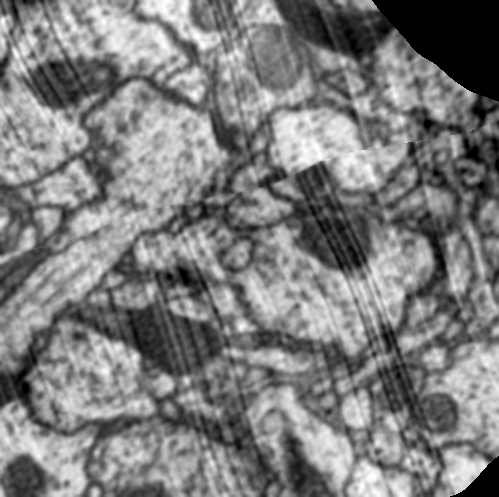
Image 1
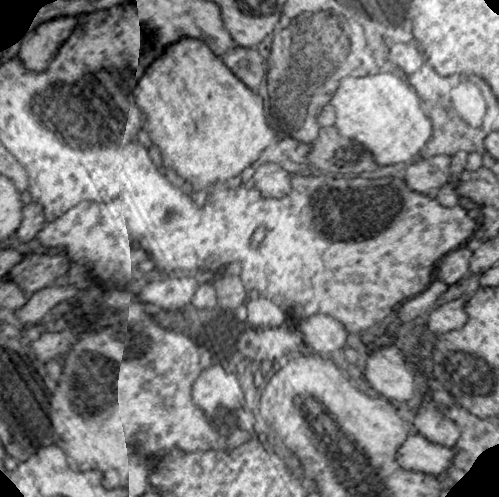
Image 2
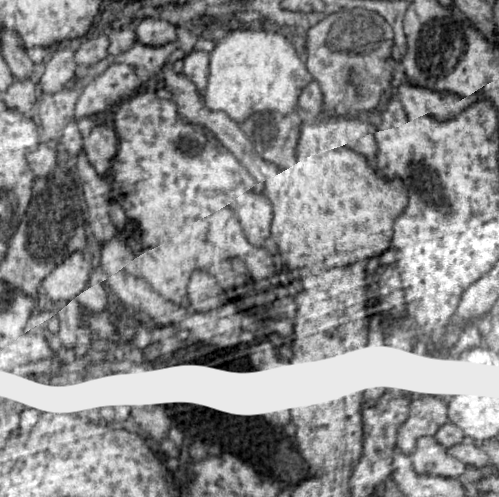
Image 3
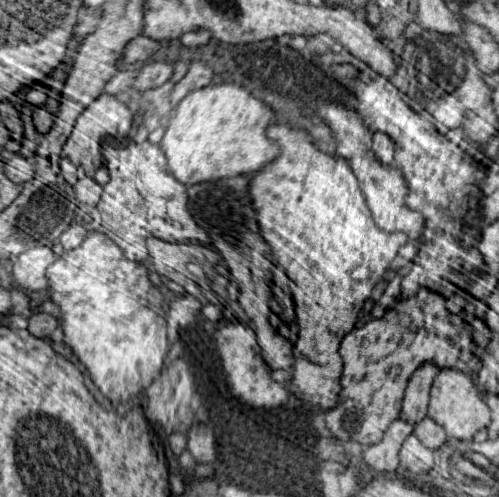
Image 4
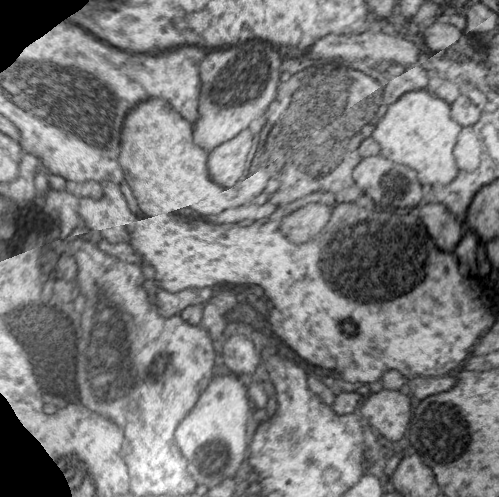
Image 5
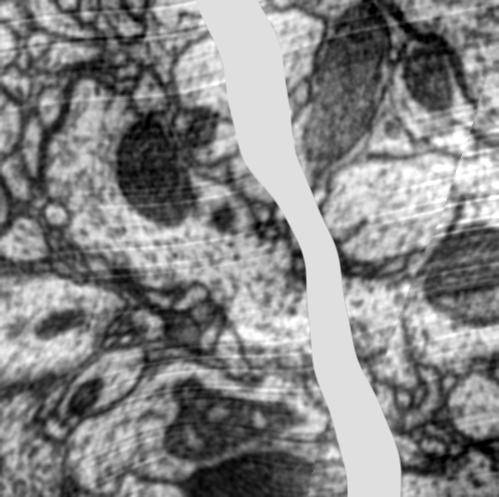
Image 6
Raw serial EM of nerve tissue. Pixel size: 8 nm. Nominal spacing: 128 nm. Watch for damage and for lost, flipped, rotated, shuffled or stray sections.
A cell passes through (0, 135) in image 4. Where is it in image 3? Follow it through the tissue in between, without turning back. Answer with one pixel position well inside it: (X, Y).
(19, 96)

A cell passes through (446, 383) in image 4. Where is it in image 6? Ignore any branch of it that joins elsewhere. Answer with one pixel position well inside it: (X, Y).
(480, 407)

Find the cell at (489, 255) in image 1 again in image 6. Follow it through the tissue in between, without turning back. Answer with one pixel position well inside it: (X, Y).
(36, 43)

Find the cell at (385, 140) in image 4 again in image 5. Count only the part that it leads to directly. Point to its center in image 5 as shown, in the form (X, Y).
(228, 160)

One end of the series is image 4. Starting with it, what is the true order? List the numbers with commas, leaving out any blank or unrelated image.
4, 3, 1, 2, 6, 5

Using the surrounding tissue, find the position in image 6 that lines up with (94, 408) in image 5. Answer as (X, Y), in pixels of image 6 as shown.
(167, 470)

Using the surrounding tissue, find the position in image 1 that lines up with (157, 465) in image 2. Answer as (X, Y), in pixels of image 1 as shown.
(103, 452)

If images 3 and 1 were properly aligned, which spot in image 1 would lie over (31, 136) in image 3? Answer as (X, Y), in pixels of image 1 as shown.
(467, 354)

